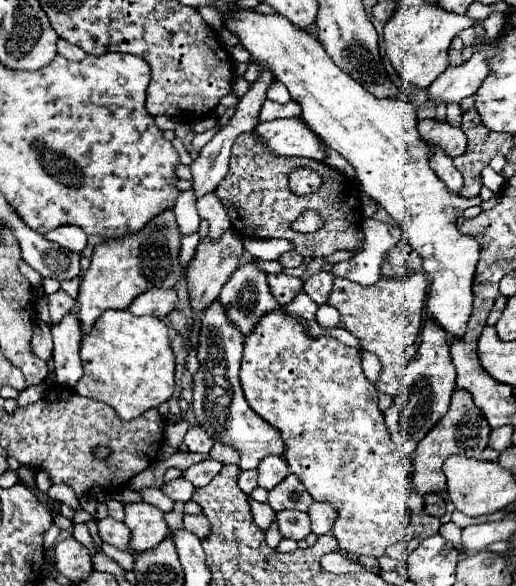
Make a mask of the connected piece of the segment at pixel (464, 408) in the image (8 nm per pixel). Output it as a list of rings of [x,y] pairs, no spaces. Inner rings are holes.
[[[455,390],[455,396],[451,398],[451,410],[431,432],[427,432],[425,440],[417,444],[413,454],[413,482],[417,494],[425,496],[427,492],[443,492],[445,490],[445,474],[441,470],[443,460],[449,454],[463,454],[469,458],[481,458],[483,448],[487,446],[487,434],[491,434],[491,428],[487,426],[487,420],[479,408],[475,408],[475,402],[467,390]],[[447,420],[449,422],[443,422]],[[443,424],[443,426],[441,426]]]

